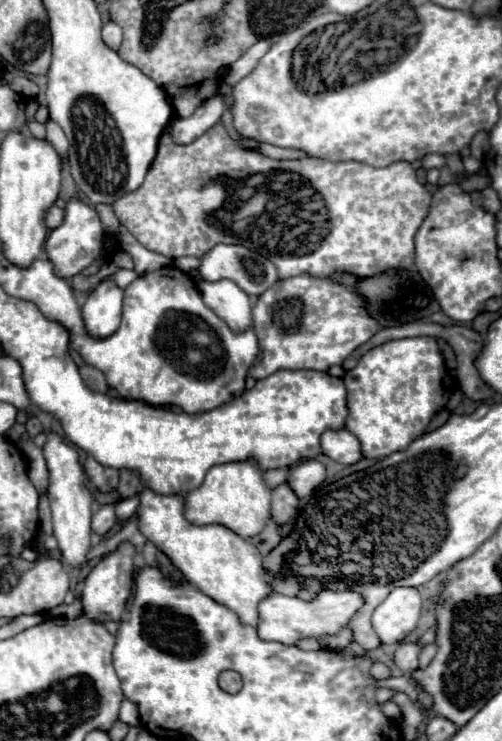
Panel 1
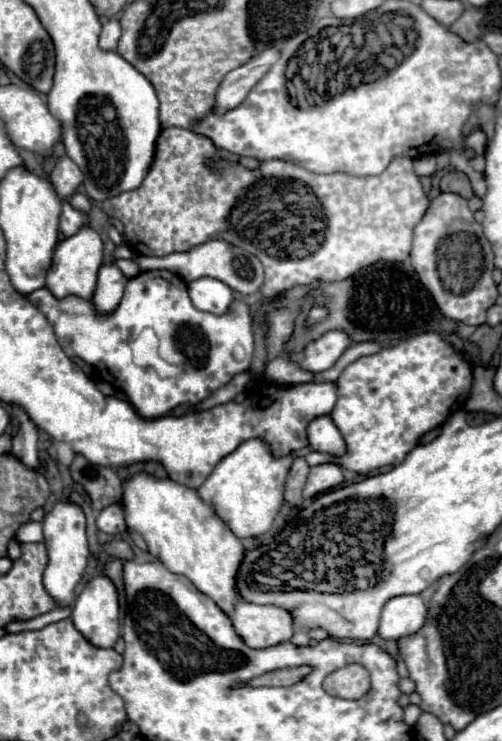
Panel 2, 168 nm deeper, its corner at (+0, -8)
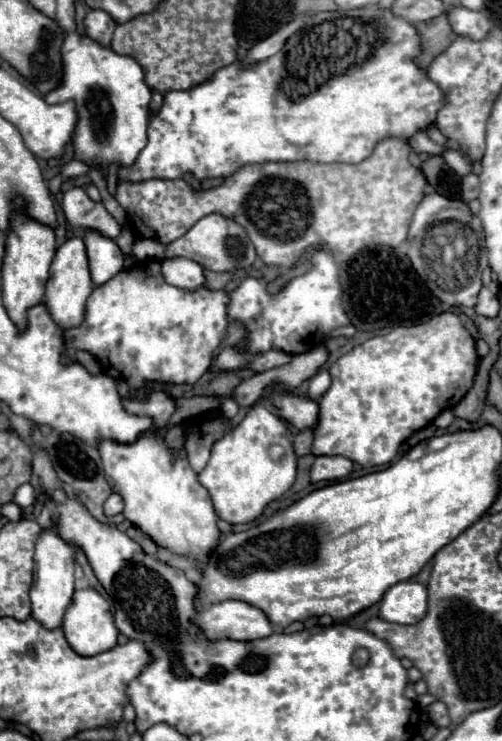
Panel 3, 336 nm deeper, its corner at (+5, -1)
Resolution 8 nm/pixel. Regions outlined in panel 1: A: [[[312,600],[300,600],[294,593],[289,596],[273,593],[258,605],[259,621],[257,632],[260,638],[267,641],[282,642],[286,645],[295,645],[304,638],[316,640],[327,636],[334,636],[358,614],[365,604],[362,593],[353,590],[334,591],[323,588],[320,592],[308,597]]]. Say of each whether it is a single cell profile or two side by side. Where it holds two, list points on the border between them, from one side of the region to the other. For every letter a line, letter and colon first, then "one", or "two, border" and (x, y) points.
A: one

